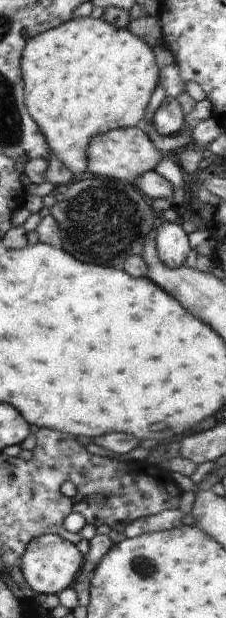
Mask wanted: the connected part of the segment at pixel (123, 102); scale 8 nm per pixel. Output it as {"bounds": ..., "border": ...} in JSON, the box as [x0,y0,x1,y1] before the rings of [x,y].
{"bounds":[20,17,160,176],"border":[[[77,17],[38,34],[24,47],[20,65],[25,107],[45,137],[51,156],[57,157],[74,176],[87,171],[87,147],[93,135],[142,125],[145,109],[159,85],[160,68],[152,48],[129,30],[117,29],[103,19]]]}

